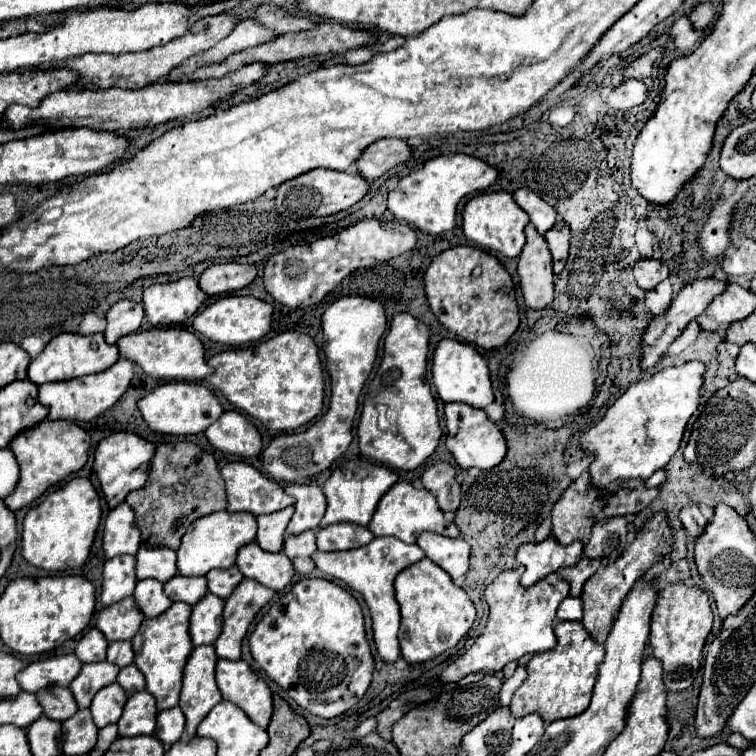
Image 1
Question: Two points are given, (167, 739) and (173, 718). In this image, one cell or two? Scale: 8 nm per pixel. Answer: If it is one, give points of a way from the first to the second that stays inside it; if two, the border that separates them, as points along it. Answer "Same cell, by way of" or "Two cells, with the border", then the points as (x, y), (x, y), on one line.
Same cell, by way of (167, 727)

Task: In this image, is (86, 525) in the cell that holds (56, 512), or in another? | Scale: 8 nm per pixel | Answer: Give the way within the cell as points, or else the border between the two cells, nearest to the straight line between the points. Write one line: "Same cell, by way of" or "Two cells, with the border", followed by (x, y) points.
Same cell, by way of (69, 523)

